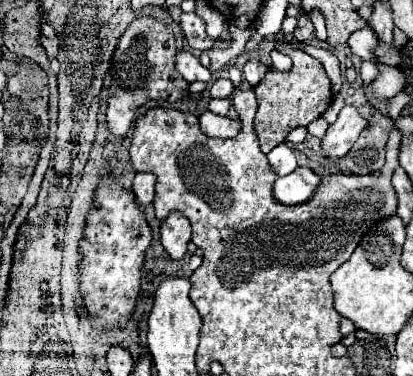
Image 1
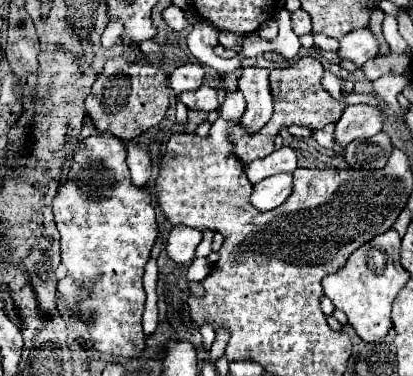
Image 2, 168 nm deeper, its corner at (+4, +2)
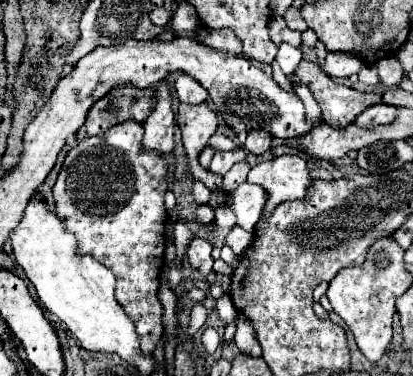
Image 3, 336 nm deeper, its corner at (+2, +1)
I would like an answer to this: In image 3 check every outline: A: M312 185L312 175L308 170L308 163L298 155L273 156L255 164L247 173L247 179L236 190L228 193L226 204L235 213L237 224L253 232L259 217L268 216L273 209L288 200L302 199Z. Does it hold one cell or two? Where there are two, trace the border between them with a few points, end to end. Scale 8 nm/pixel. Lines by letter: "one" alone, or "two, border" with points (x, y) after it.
A: two, border (246, 181), (258, 184), (265, 191), (267, 199), (263, 213)

